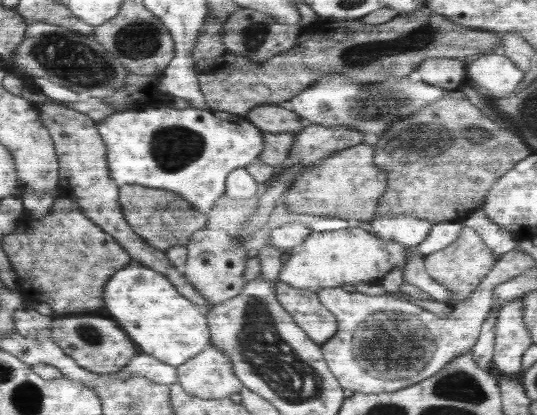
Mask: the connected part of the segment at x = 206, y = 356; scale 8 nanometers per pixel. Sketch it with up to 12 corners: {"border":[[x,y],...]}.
{"border":[[212,344],[176,367],[186,394],[239,393],[230,358]]}

